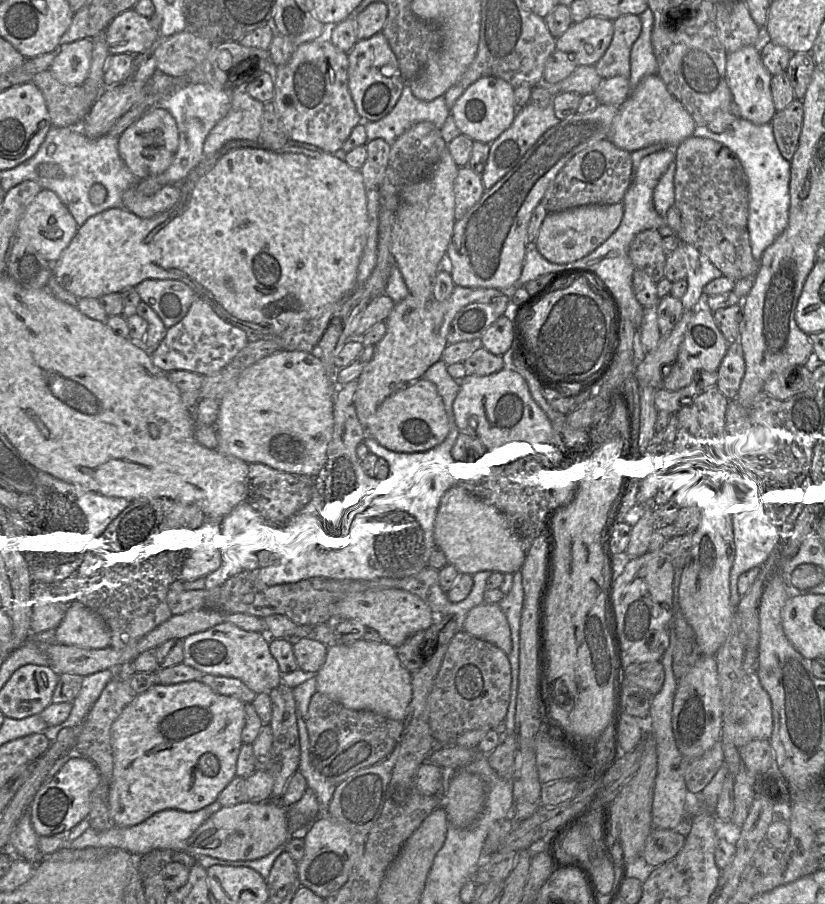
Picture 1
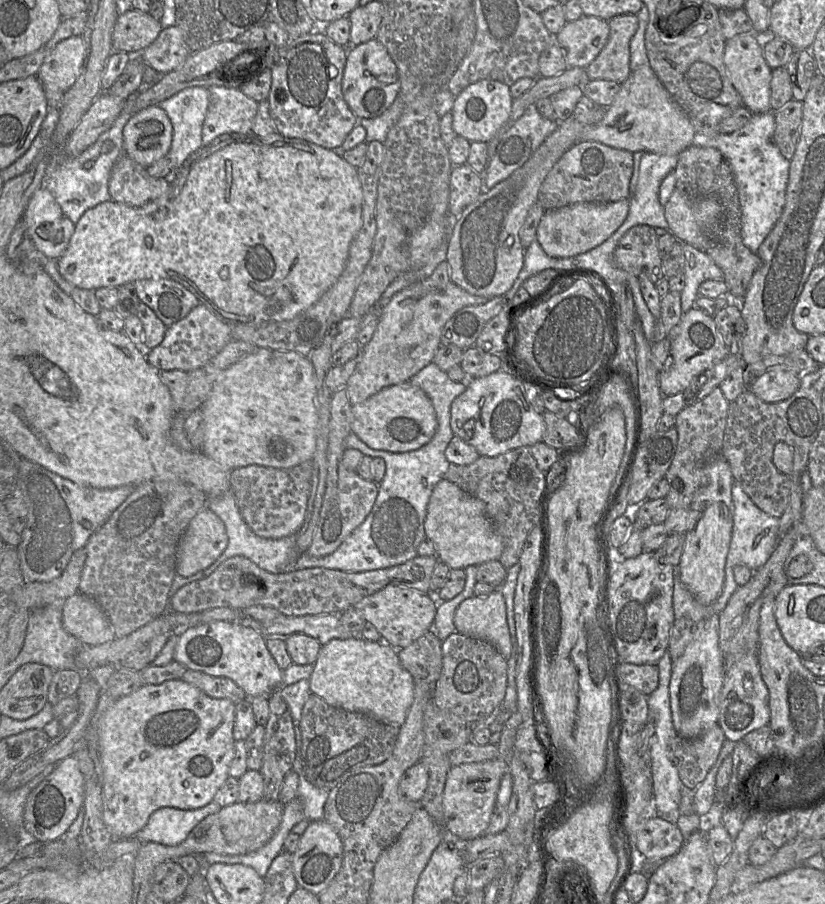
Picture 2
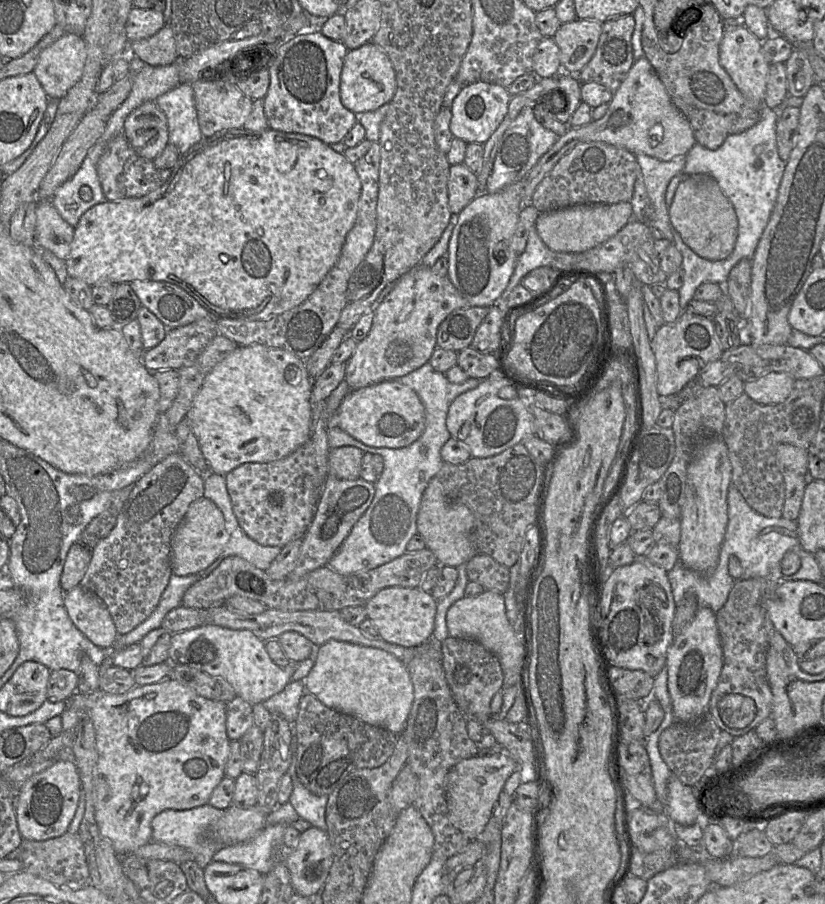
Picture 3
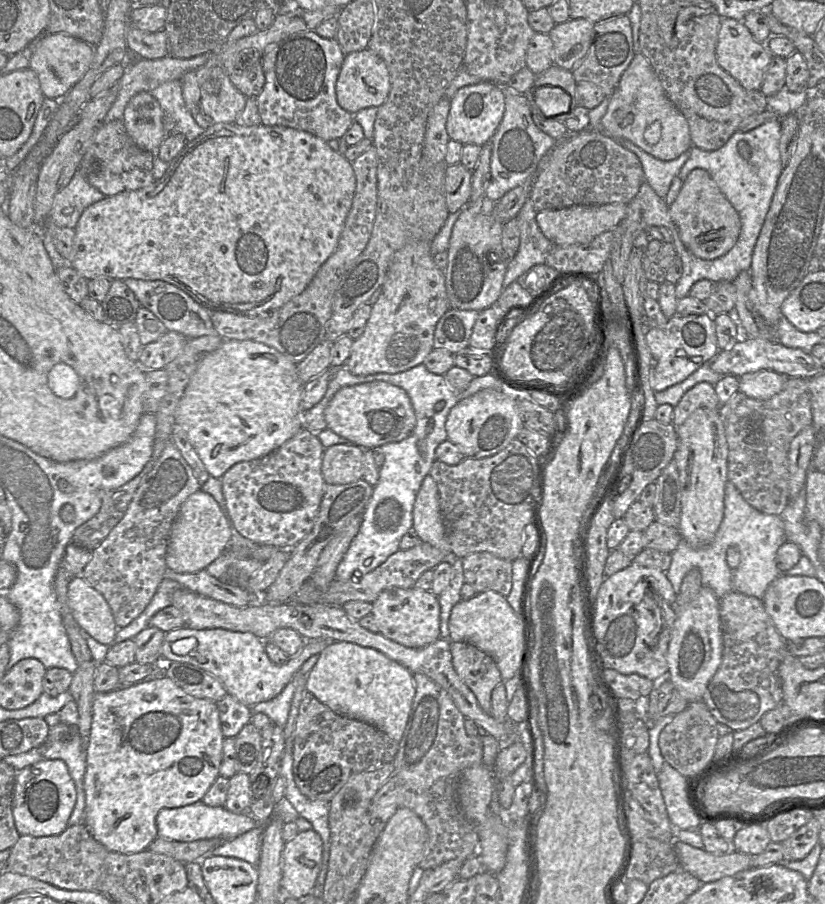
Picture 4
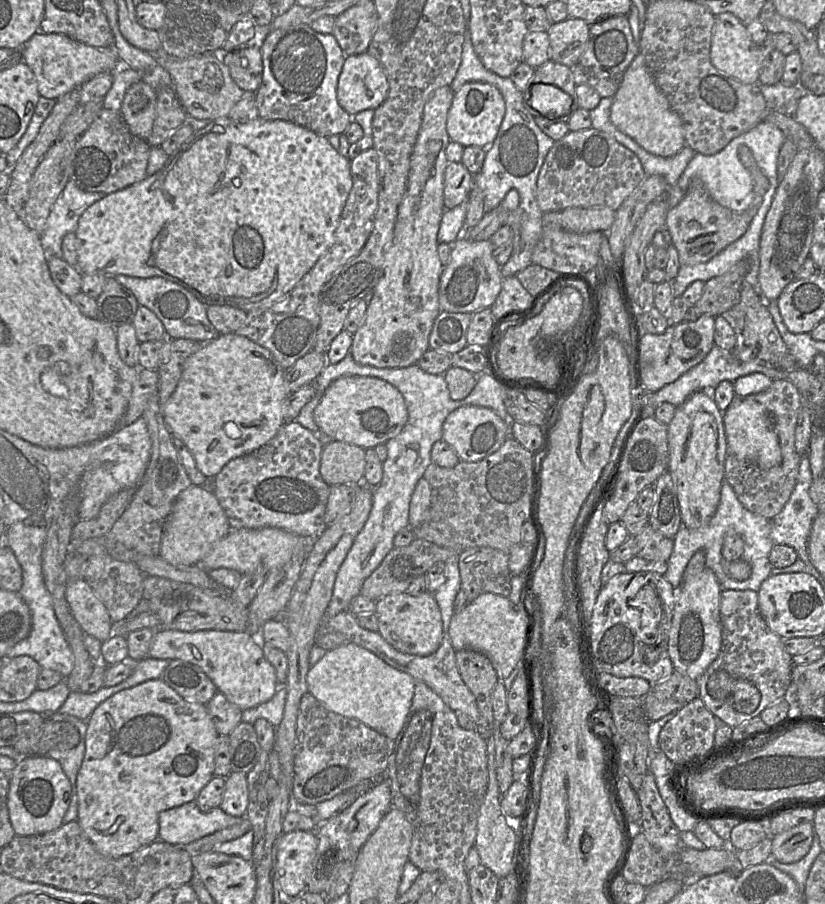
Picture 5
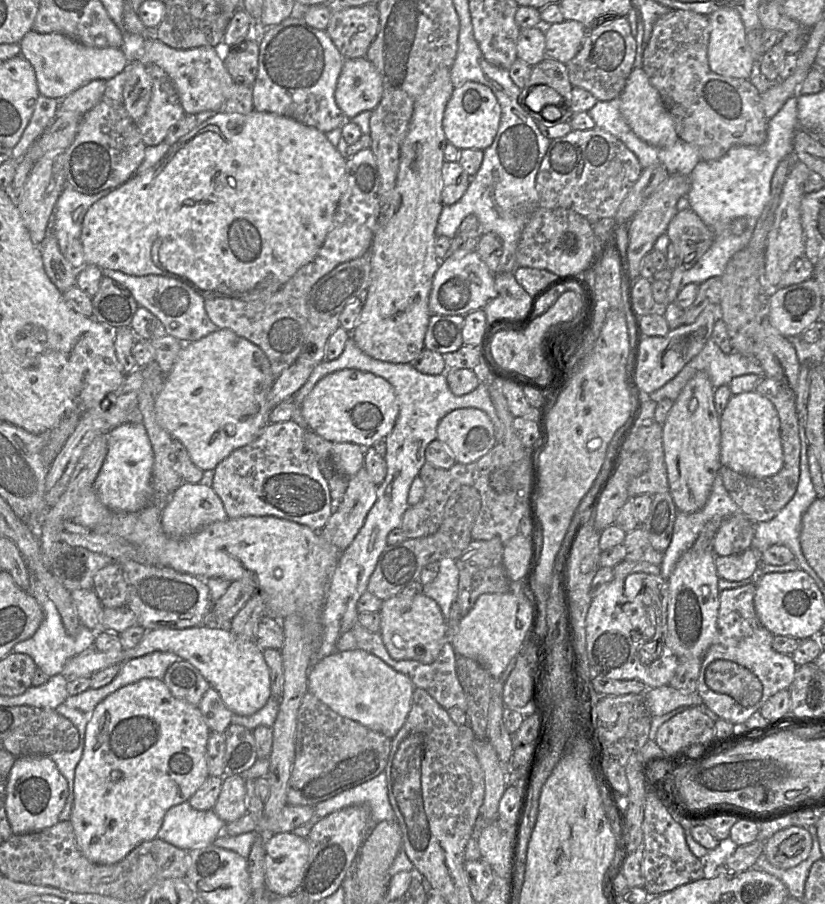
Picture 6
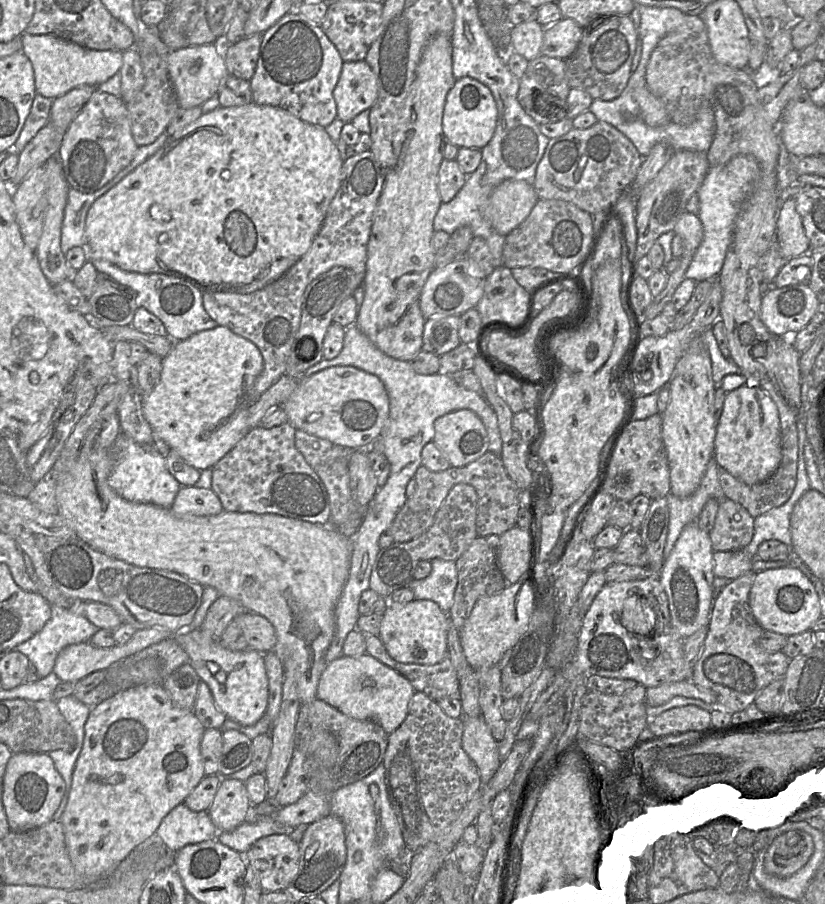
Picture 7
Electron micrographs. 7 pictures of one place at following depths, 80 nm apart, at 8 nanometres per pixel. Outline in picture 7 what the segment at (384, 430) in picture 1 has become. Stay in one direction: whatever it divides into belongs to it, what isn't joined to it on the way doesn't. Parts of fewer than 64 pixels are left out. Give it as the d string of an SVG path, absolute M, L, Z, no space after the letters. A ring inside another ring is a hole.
M332 366L309 377L302 376L296 389L280 406L286 413L287 422L295 429L348 449L369 449L373 439L383 432L389 416L389 398L383 382L353 366Z

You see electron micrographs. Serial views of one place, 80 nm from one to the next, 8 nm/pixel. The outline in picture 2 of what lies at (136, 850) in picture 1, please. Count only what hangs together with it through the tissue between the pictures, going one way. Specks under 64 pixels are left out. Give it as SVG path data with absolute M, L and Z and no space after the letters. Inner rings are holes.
M213 801L193 810L163 807L153 812L147 824L130 838L135 838L140 843L154 842L164 846L177 846L197 824L221 808Z

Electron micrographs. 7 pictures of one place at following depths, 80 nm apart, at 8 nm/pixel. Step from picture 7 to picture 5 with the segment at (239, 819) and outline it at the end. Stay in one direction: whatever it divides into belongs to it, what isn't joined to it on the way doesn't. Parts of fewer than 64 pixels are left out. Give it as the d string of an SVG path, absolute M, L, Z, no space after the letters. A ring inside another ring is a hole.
M231 772L225 778L225 788L219 807L227 814L245 817L248 807L247 773Z

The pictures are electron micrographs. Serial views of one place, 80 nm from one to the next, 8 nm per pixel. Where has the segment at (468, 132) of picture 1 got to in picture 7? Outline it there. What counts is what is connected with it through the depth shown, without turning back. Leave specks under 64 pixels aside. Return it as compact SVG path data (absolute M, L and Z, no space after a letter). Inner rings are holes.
M463 77L455 81L446 97L442 117L442 130L447 142L458 148L484 148L492 139L498 110L490 89L481 82Z

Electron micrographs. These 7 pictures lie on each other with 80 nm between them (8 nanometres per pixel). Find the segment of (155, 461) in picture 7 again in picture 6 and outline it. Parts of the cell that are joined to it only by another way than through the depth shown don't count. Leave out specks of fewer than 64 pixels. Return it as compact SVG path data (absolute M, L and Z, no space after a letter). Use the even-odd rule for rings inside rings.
M124 423L107 433L108 450L93 483L102 504L115 512L137 512L151 505L154 453L143 423Z

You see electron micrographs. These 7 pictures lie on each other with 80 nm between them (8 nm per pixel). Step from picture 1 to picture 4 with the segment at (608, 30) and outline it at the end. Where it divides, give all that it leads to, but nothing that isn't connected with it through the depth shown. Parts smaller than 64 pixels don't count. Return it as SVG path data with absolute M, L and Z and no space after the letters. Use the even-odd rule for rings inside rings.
M569 19L556 24L548 33L553 42L553 65L572 71L592 44L595 24L586 19Z

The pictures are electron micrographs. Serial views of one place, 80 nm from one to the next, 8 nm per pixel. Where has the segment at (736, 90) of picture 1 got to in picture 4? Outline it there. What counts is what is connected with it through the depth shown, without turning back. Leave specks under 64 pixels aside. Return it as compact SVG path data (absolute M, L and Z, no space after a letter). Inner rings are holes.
M722 18L716 46L716 58L719 66L748 90L760 90L766 69L771 60L767 43L757 41L743 21Z

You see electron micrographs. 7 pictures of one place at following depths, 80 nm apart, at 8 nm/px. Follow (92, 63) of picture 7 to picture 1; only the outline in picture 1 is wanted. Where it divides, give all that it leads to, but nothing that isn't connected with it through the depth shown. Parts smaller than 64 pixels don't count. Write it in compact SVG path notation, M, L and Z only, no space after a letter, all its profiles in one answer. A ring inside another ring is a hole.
M81 39L63 45L49 71L64 85L82 85L89 74L92 51L92 39Z

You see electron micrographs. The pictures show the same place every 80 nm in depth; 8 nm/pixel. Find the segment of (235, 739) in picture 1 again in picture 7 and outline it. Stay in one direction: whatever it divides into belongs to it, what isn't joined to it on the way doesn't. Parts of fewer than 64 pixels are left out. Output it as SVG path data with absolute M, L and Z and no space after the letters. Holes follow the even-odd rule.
M161 683L143 684L128 688L90 708L90 713L84 726L83 746L72 773L68 803L60 822L65 835L67 851L76 872L87 881L99 882L111 874L136 846L149 837L156 835L156 830L164 817L175 806L183 803L185 798L205 776L200 752L200 742L205 728L195 716L193 710L180 708L172 702Z

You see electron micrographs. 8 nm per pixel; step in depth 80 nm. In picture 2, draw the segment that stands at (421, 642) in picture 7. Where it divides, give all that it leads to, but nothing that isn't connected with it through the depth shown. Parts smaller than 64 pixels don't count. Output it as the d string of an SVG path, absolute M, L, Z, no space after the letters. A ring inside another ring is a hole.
M388 585L363 598L353 608L358 610L367 622L375 626L385 643L395 649L403 649L431 630L437 604L438 601L432 593L423 593L404 586Z

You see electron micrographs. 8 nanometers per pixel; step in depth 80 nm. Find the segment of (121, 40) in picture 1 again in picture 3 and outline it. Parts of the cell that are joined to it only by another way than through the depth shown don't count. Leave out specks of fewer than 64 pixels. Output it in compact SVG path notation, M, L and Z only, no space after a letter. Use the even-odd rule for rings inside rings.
M133 7L126 22L126 35L130 42L149 38L165 24L163 12Z

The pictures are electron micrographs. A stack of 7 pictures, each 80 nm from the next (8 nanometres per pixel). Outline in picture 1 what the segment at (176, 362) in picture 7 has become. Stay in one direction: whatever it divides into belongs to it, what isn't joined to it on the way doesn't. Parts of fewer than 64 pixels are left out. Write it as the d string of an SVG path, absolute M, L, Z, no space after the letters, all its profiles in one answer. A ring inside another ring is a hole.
M281 350L272 355L262 358L245 369L236 381L233 388L229 389L219 401L219 413L215 422L217 435L216 451L227 456L236 457L249 464L263 464L277 471L290 474L317 477L326 463L326 451L332 438L333 431L333 405L335 391L338 385L333 384L325 371L322 361L311 353L304 351Z

